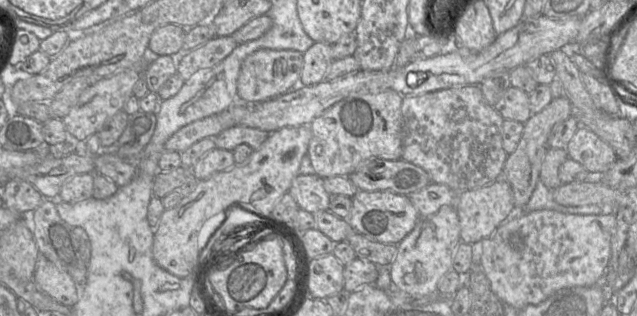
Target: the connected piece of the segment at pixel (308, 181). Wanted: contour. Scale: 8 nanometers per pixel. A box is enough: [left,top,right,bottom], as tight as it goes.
[288,174,331,213]

